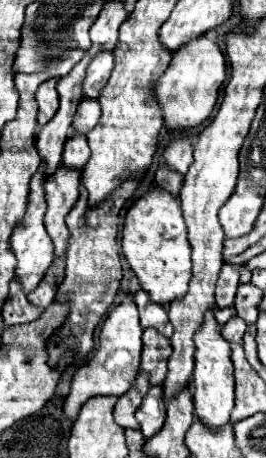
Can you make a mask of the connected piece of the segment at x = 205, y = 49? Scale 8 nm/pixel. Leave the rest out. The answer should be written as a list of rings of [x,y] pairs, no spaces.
[[[203,34],[183,44],[177,52],[173,52],[169,68],[157,82],[157,98],[161,100],[165,126],[189,130],[207,120],[217,102],[219,88],[225,82],[225,78],[227,78],[227,60],[215,40]]]

